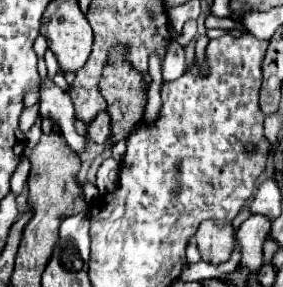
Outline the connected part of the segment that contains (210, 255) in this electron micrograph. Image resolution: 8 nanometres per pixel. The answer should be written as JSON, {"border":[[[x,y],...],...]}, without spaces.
{"border":[[[201,222],[195,240],[201,258],[213,266],[219,266],[231,260],[235,248],[235,228],[219,226],[219,222]]]}

